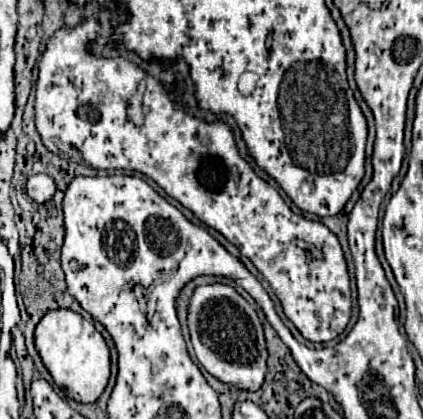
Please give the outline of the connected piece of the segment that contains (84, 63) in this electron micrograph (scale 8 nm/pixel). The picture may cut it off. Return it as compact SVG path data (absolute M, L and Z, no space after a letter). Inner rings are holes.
M88 18L84 24L74 28L62 26L48 40L36 82L36 128L44 146L60 156L76 148L80 150L84 162L96 170L122 168L150 176L160 188L164 188L168 196L192 210L204 224L218 230L228 242L232 242L244 256L252 260L282 302L284 314L306 340L330 342L340 336L350 320L352 298L348 268L336 234L332 234L322 222L306 220L304 216L294 214L278 190L258 178L254 170L238 156L232 130L224 122L208 124L184 114L184 110L178 108L174 94L168 96L168 90L152 76L146 74L144 78L144 70L126 58L98 58L94 54L86 54L84 46L98 36L98 30L100 24L94 18ZM142 80L148 86L148 92L144 94L144 124L136 126L128 116L128 100L138 92Z

